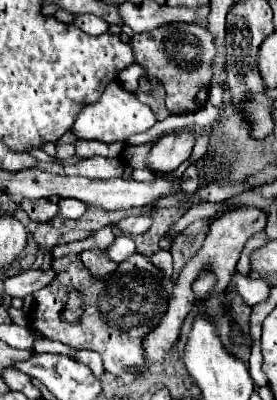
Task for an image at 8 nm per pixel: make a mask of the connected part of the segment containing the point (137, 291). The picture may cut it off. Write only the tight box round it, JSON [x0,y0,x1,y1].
[28,254,168,384]

